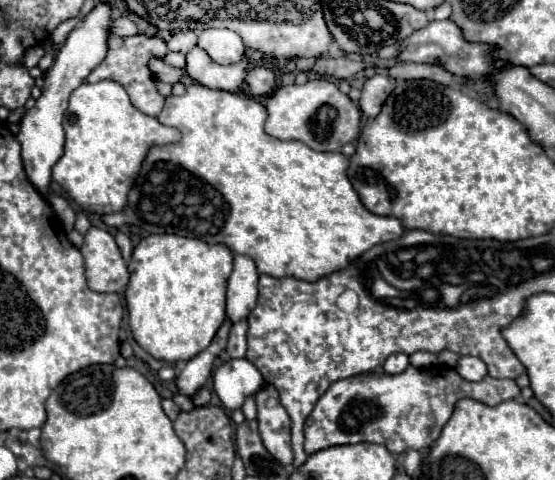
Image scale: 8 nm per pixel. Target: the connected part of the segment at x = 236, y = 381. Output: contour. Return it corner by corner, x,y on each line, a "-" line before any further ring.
230,359
214,373
214,391
230,411
240,409
244,399
264,387
260,371
248,359

